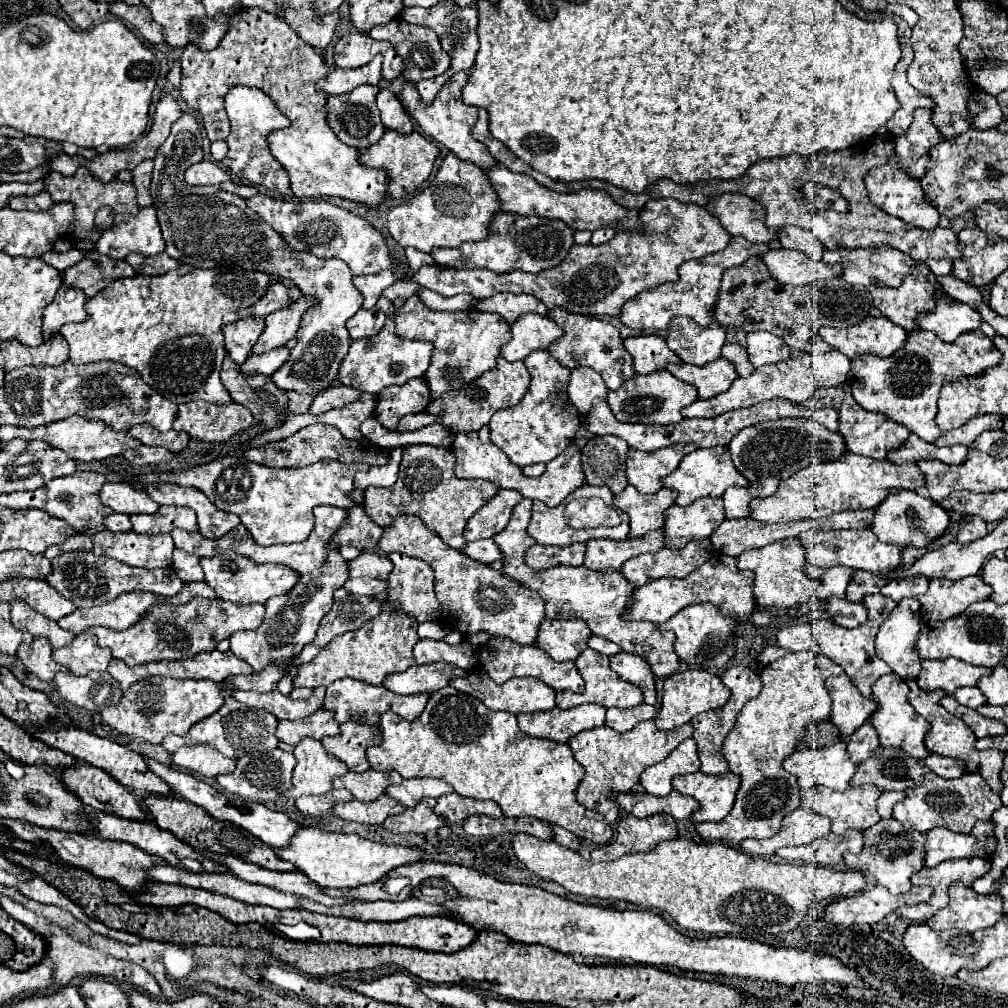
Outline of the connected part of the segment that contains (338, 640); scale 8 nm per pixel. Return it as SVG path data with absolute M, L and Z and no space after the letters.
M384 600L380 608L380 616L374 616L372 620L368 620L364 628L332 638L312 662L298 666L294 686L308 686L308 688L328 686L334 680L340 680L346 676L368 682L368 684L382 684L384 676L392 672L404 672L406 668L414 664L412 648L418 642L416 628L418 624L416 620L412 620L412 616L400 616L400 612L392 614L392 604Z

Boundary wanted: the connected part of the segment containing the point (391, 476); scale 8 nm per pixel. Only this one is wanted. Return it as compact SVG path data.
M402 446L394 448L394 450L390 450L388 462L384 466L372 466L368 472L358 472L354 486L358 490L366 490L368 486L384 486L384 488L392 486L398 478L398 466L402 460L402 452L404 452Z

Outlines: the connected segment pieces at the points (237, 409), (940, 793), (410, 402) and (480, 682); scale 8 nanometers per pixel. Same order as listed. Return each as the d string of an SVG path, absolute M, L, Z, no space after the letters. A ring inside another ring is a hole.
M202 400L180 404L172 428L188 432L196 440L222 442L252 424L252 412L240 404L214 406Z
M928 772L920 786L906 790L906 798L894 808L894 818L904 824L904 828L918 832L928 832L928 828L944 826L952 832L968 834L978 820L990 820L992 812L1000 806L1000 796L978 774L964 774L960 778L946 780L936 776L934 772Z
M422 378L408 380L404 386L392 386L378 394L374 418L388 430L396 430L400 418L406 414L422 412L432 400L430 388Z
M476 668L472 672L468 672L468 676L454 676L450 680L450 686L454 686L456 690L470 694L474 698L478 698L482 704L486 704L490 710L506 710L512 714L520 714L520 712L538 712L538 710L550 710L554 708L554 688L550 688L548 684L544 684L542 680L532 680L532 678L516 678L516 680L508 680L504 684L494 684L492 678L484 672L484 668Z

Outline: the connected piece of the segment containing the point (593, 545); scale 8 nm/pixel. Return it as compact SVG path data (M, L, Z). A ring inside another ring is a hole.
M654 530L642 538L626 538L626 540L600 538L600 540L590 540L586 546L588 546L584 558L586 568L596 572L604 572L608 568L620 570L620 566L626 560L642 552L658 552L660 548L664 548L664 534L662 530Z

